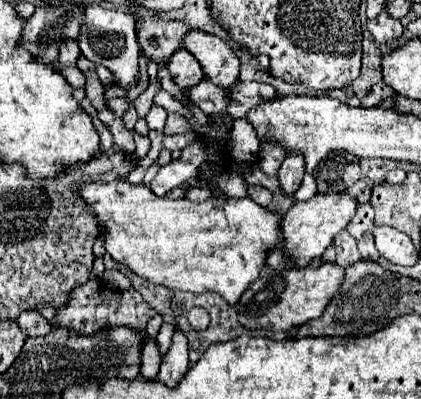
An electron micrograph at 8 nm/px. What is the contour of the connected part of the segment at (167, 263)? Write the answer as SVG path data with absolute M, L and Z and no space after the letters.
M113 180L113 182L107 182L107 184L101 184L101 182L87 182L87 184L81 184L77 188L77 194L83 198L83 202L87 204L87 208L91 206L93 210L93 216L97 218L97 228L99 228L99 234L103 234L103 240L105 240L105 250L107 254L117 262L117 264L125 264L131 272L135 272L137 276L141 278L147 278L151 280L153 284L163 284L171 290L187 290L187 292L217 292L229 306L235 306L235 302L239 300L241 292L247 290L247 286L257 280L261 268L265 266L265 256L267 252L275 246L275 244L281 244L281 232L279 232L279 218L271 212L265 212L263 206L255 204L251 198L229 198L229 200L205 200L203 204L199 202L191 202L191 200L169 200L169 198L159 198L155 196L145 184L129 184L127 180Z

